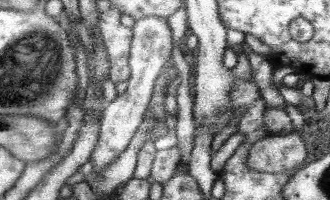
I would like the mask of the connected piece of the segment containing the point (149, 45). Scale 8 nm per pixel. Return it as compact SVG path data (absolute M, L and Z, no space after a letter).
M148 16L135 20L132 31L133 40L129 52L129 69L132 74L128 79L128 90L123 95L117 96L111 103L106 104L102 110L102 117L99 119L99 139L90 159L94 165L92 174L103 171L130 144L134 132L144 120L144 114L152 101L156 79L160 77L165 63L171 59L174 49L171 28L166 18Z

